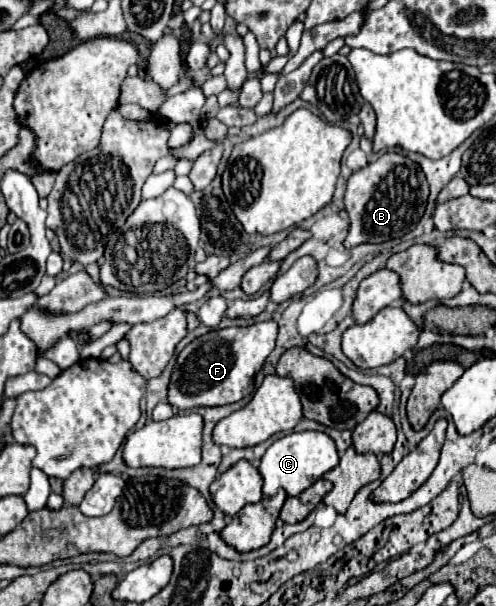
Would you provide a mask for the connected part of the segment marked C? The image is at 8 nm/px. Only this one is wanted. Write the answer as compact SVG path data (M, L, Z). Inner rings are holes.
M325 432L287 434L275 440L261 458L259 472L263 476L263 494L269 498L275 496L279 488L283 488L289 496L297 496L337 464L339 464L339 456L337 456L335 442Z

